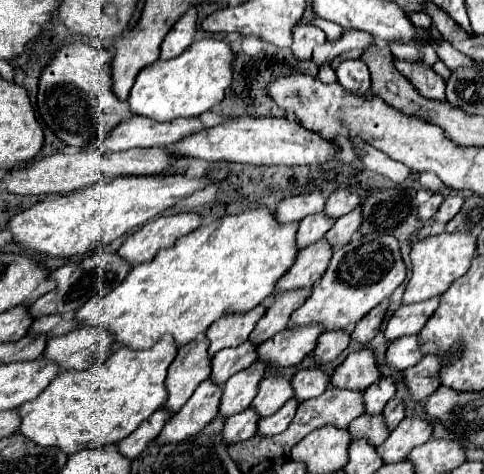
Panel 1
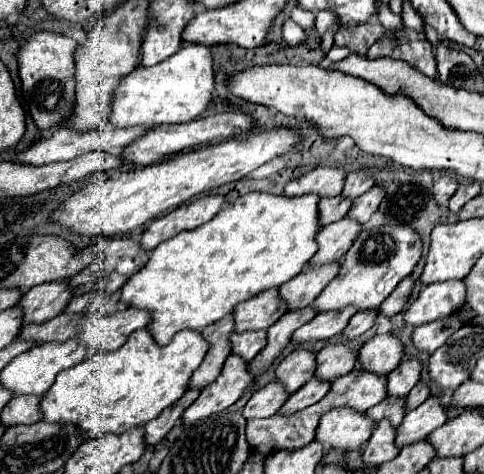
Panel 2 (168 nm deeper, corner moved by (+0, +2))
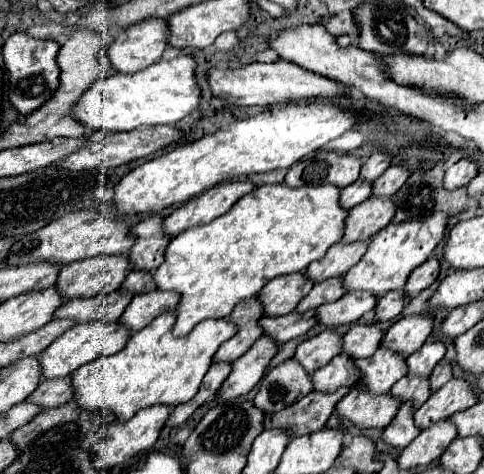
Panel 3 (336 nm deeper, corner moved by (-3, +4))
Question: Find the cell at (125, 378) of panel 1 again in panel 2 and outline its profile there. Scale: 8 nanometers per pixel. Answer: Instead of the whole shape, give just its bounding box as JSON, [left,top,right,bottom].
[40,327,208,441]

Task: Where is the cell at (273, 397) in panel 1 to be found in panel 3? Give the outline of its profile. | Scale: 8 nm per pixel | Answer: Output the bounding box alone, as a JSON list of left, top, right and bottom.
[295,329,343,373]

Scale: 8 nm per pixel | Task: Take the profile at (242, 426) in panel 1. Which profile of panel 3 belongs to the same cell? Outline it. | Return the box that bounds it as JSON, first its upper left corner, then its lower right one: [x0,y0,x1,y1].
[253,359,311,415]

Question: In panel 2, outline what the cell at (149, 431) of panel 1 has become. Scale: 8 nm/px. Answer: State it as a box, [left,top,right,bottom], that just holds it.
[144,389,200,445]

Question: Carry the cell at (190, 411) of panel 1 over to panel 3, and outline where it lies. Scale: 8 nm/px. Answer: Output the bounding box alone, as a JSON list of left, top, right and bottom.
[219,335,279,401]

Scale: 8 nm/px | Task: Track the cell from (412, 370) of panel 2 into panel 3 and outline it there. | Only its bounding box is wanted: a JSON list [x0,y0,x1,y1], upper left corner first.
[407,341,445,377]

